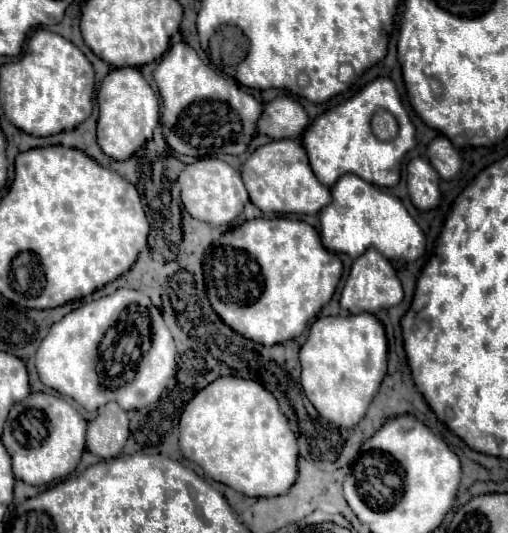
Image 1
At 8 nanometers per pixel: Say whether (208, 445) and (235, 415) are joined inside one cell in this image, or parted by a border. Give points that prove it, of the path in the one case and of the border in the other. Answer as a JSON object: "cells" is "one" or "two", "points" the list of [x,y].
{"cells":"one","points":[[210,435],[230,432]]}

